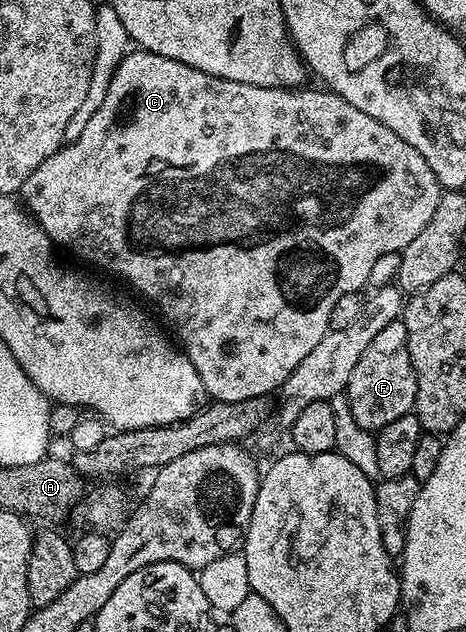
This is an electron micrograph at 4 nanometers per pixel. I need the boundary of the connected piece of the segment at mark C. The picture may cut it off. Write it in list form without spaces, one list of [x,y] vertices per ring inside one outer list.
[[[127,51],[108,86],[108,94],[104,94],[104,102],[100,102],[100,110],[92,114],[80,138],[71,144],[63,144],[52,158],[36,166],[20,193],[29,215],[38,221],[59,249],[67,248],[80,259],[91,260],[94,264],[106,260],[112,271],[119,272],[136,291],[143,292],[162,311],[163,318],[178,331],[177,343],[192,366],[196,366],[196,374],[200,374],[200,382],[204,382],[204,390],[211,401],[244,402],[248,398],[277,393],[288,374],[292,374],[292,370],[320,346],[330,331],[332,305],[343,294],[361,293],[378,260],[401,253],[408,242],[424,230],[428,218],[432,218],[436,210],[440,195],[438,179],[432,174],[432,166],[424,162],[415,148],[405,144],[397,134],[388,130],[388,126],[376,122],[376,118],[356,110],[356,106],[335,92],[302,91],[306,90],[261,88],[232,82],[209,76],[184,62],[164,58],[155,52]]]

